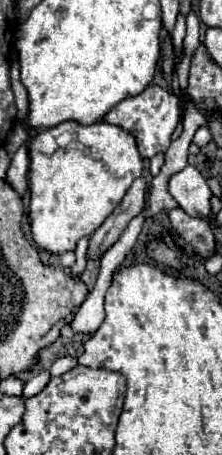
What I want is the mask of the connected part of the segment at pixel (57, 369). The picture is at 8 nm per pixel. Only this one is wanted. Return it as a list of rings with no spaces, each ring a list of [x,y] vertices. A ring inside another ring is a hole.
[[[61,357],[61,359],[57,359],[57,361],[51,365],[49,373],[51,373],[51,377],[57,377],[57,375],[63,375],[65,371],[73,369],[75,365],[77,365],[75,357]]]

